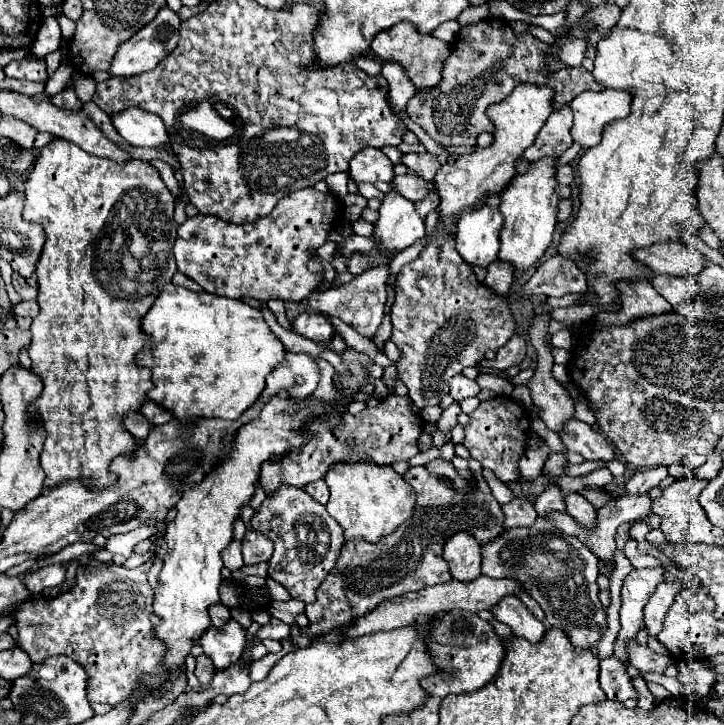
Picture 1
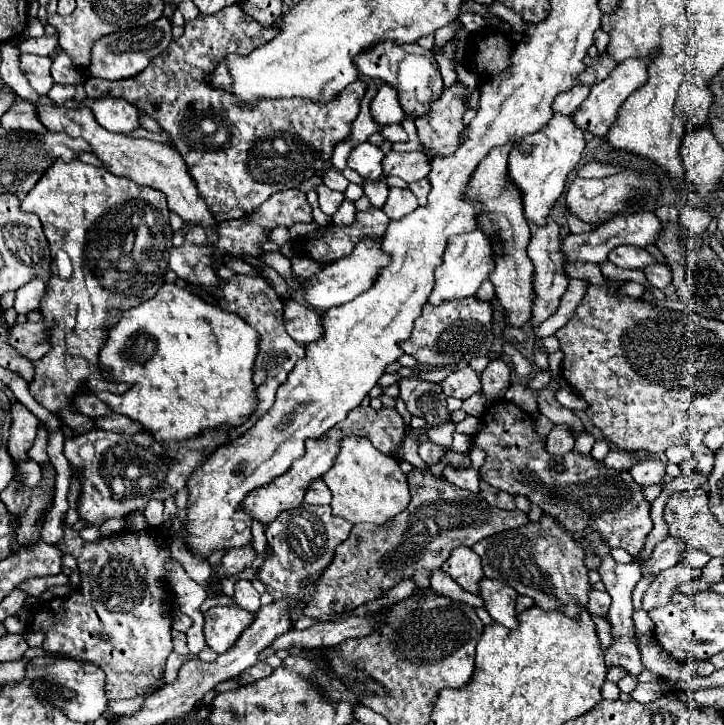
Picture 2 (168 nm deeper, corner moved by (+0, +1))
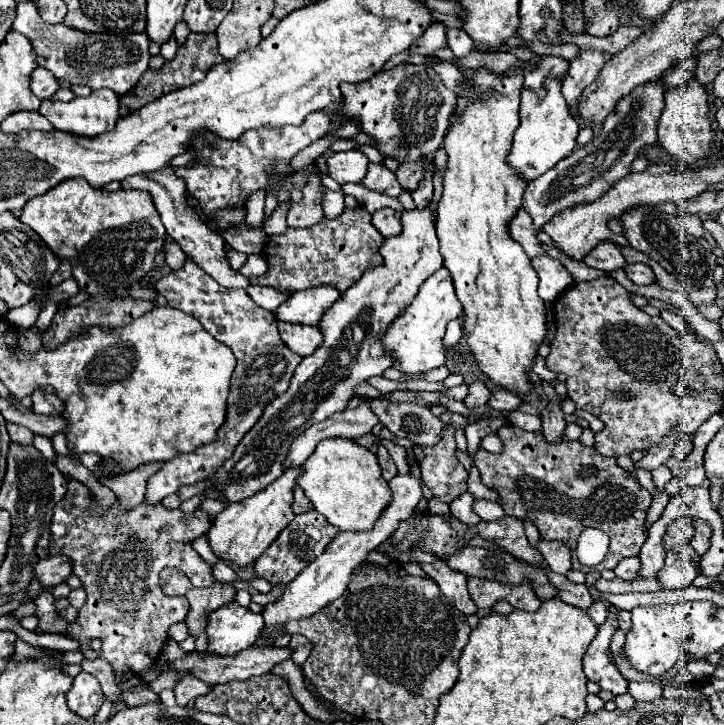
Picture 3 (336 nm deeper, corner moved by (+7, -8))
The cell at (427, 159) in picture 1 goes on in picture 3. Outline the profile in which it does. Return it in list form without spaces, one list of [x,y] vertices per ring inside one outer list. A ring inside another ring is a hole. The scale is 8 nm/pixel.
[[[368,164],[368,174],[364,176],[362,184],[370,190],[384,192],[388,196],[400,196],[404,188],[400,188],[400,182],[396,180],[396,174],[388,170],[384,164]]]

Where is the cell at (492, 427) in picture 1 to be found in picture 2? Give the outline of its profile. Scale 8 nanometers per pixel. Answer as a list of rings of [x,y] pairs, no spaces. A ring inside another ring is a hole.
[[[507,401],[491,405],[483,415],[483,423],[483,431],[473,437],[473,447],[481,447],[487,453],[481,467],[483,481],[511,495],[527,497],[541,507],[545,515],[551,515],[567,533],[573,533],[573,539],[583,545],[585,567],[597,569],[601,565],[601,559],[585,539],[585,529],[599,533],[611,549],[621,547],[633,559],[639,559],[645,539],[653,529],[649,517],[651,503],[645,499],[643,489],[629,471],[607,469],[603,461],[575,451],[569,451],[555,461],[545,449],[545,439],[535,431],[531,415]],[[557,463],[563,463],[563,471],[555,471]]]

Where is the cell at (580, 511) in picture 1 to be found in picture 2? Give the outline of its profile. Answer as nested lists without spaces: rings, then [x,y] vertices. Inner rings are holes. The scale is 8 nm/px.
[[[587,531],[587,539],[595,547],[595,553],[603,559],[603,563],[601,563],[601,567],[597,571],[601,573],[601,579],[603,579],[603,583],[607,587],[607,593],[611,595],[611,607],[607,611],[607,619],[611,623],[613,645],[607,647],[607,651],[605,651],[605,665],[607,667],[623,667],[629,675],[639,675],[645,667],[641,663],[641,655],[639,655],[637,641],[635,641],[635,625],[633,625],[633,619],[631,619],[631,613],[633,613],[631,591],[635,589],[637,581],[641,579],[641,565],[637,561],[631,561],[627,565],[615,563],[613,557],[611,557],[611,553],[609,553],[609,547],[605,543],[601,543],[601,537],[595,535],[593,531]]]

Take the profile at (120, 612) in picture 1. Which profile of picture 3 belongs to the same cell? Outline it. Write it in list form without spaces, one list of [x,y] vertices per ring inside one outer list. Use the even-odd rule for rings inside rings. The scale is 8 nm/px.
[[[70,480],[64,500],[54,508],[50,554],[64,554],[72,560],[72,570],[82,580],[88,600],[78,610],[78,618],[68,624],[64,636],[80,642],[84,658],[102,656],[114,672],[140,674],[150,670],[168,642],[168,628],[188,614],[188,600],[184,596],[166,596],[158,574],[162,568],[182,568],[190,584],[210,586],[214,582],[212,568],[190,548],[190,542],[208,528],[210,520],[202,510],[184,514],[166,510],[162,504],[138,504],[134,510],[124,512],[116,502],[104,512],[90,500],[84,484]],[[90,638],[102,640],[102,654],[90,650]]]

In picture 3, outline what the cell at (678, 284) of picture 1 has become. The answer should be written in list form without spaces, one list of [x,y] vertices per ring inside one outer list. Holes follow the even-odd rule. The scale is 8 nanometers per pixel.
[[[644,262],[628,264],[628,266],[624,268],[624,272],[626,272],[626,276],[628,276],[634,284],[638,284],[638,286],[648,286],[648,284],[652,284],[652,282],[656,280],[652,268],[650,268],[648,264],[644,264]]]

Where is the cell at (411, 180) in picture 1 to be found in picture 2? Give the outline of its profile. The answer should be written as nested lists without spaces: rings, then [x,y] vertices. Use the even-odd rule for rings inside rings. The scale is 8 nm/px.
[[[399,187],[389,189],[389,197],[385,201],[383,211],[391,219],[401,219],[415,209],[417,209],[417,199],[415,199],[415,195],[411,195],[409,189],[399,189]]]

